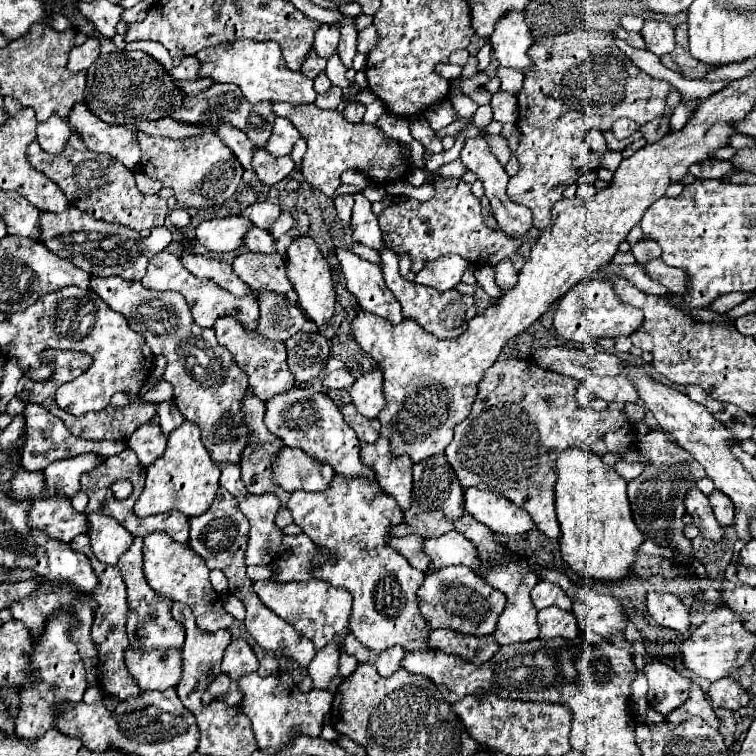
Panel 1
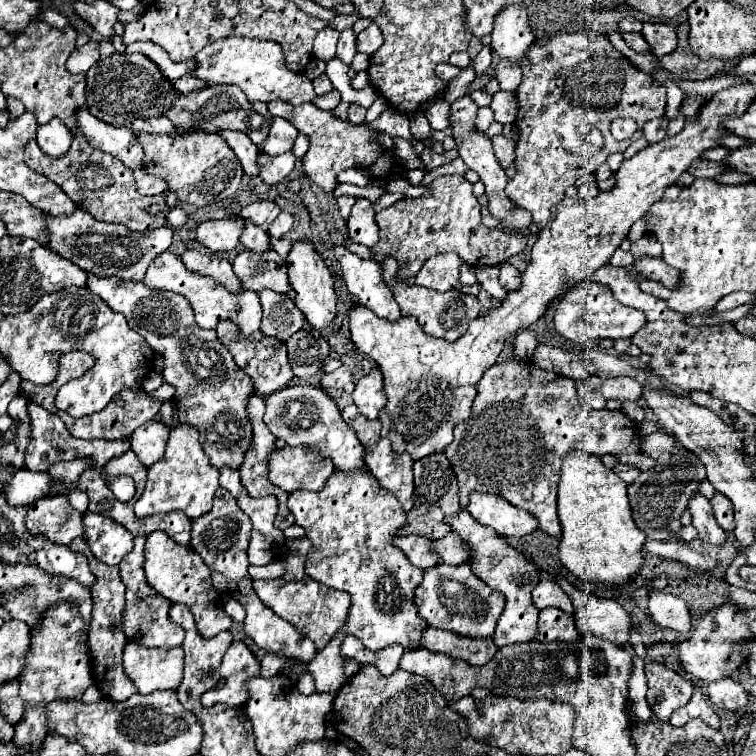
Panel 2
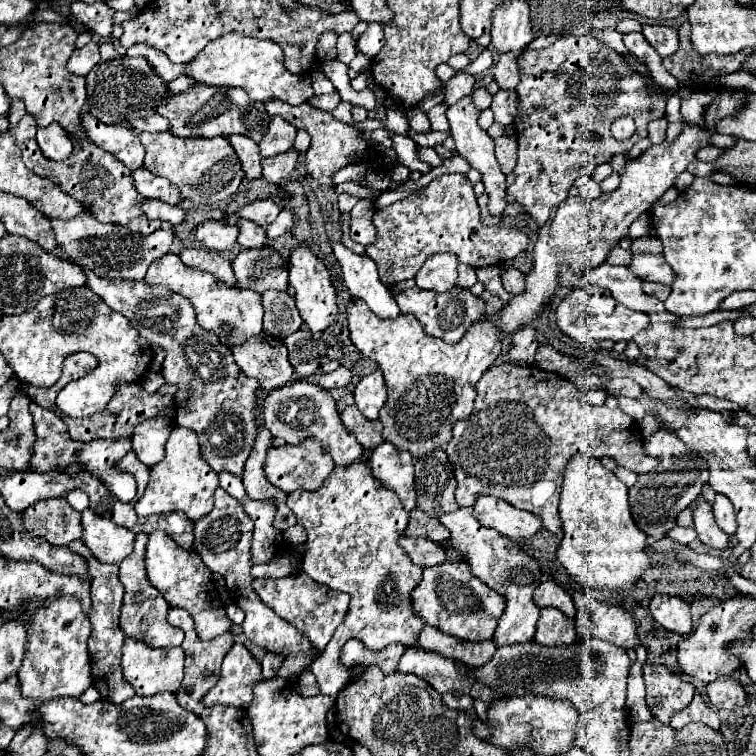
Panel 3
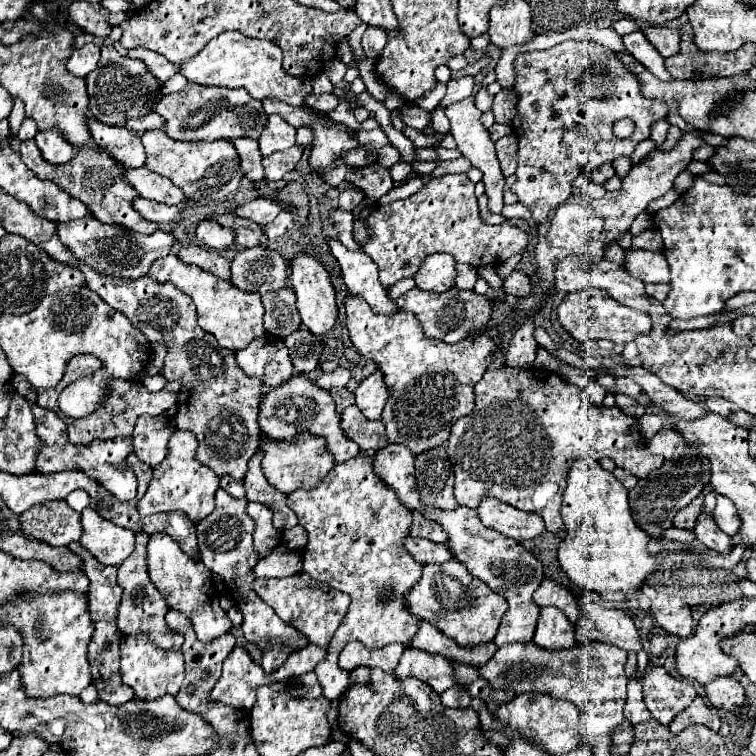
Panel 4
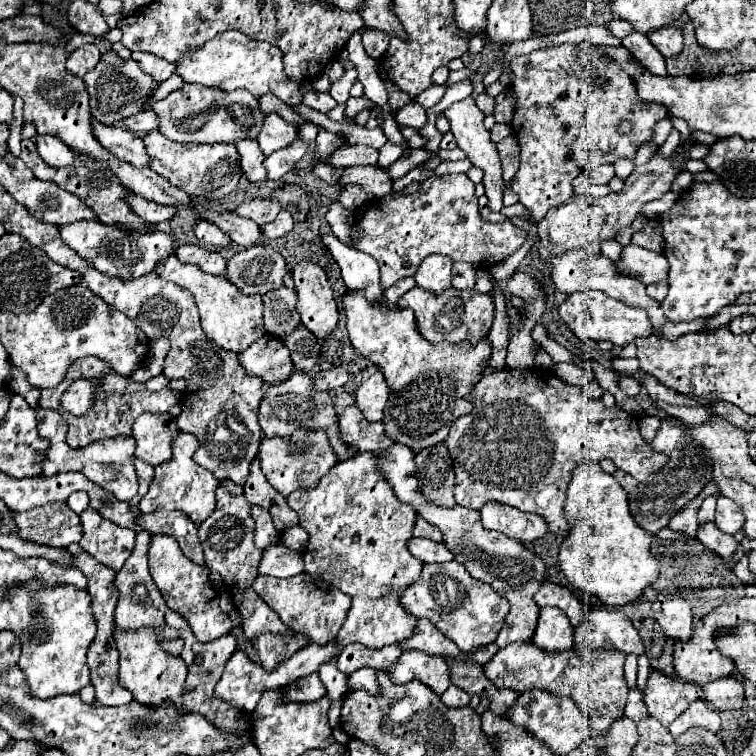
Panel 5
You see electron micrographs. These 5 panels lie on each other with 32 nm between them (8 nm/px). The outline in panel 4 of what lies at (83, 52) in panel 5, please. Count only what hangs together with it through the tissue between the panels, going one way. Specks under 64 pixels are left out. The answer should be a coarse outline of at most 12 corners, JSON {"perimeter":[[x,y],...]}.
{"perimeter":[[96,44],[72,52],[66,68],[84,78],[96,68],[100,48]]}

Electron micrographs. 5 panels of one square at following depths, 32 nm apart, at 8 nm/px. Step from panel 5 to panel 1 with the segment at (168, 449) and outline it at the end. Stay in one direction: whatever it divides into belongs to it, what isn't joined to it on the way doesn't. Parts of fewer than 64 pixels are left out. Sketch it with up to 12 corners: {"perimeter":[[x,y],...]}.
{"perimeter":[[144,424],[128,438],[142,466],[166,450],[160,424]]}

